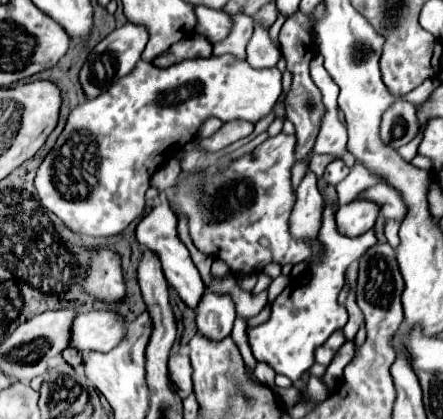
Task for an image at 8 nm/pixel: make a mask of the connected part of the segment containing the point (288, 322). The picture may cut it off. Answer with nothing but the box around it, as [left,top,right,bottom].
[247,203,377,381]

